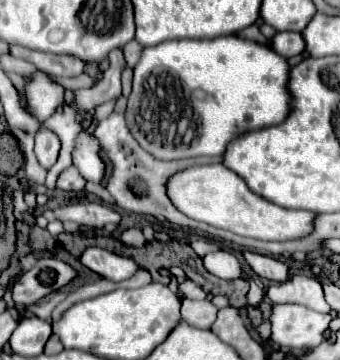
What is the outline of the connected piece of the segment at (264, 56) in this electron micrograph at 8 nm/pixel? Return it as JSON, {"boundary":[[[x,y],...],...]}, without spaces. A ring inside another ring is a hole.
{"boundary":[[[235,35],[199,41],[165,41],[143,51],[143,57],[135,67],[133,91],[125,119],[139,145],[157,159],[181,159],[197,155],[221,157],[229,139],[235,135],[263,129],[267,125],[277,125],[287,117],[291,101],[287,91],[287,75],[287,61],[281,55],[275,55],[271,47],[239,39]],[[155,77],[171,77],[181,83],[183,95],[195,113],[195,137],[189,145],[151,139],[151,131],[143,127],[143,111],[151,107],[151,93],[147,83]]]}

